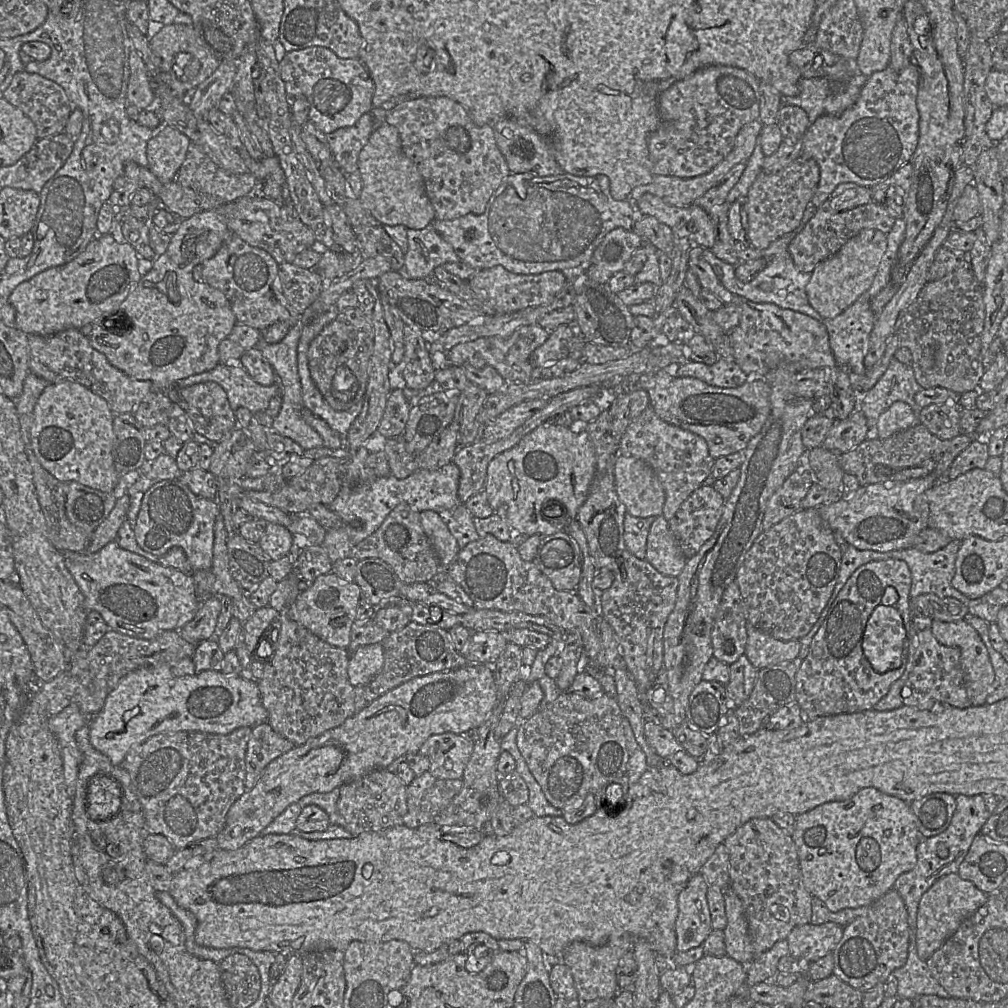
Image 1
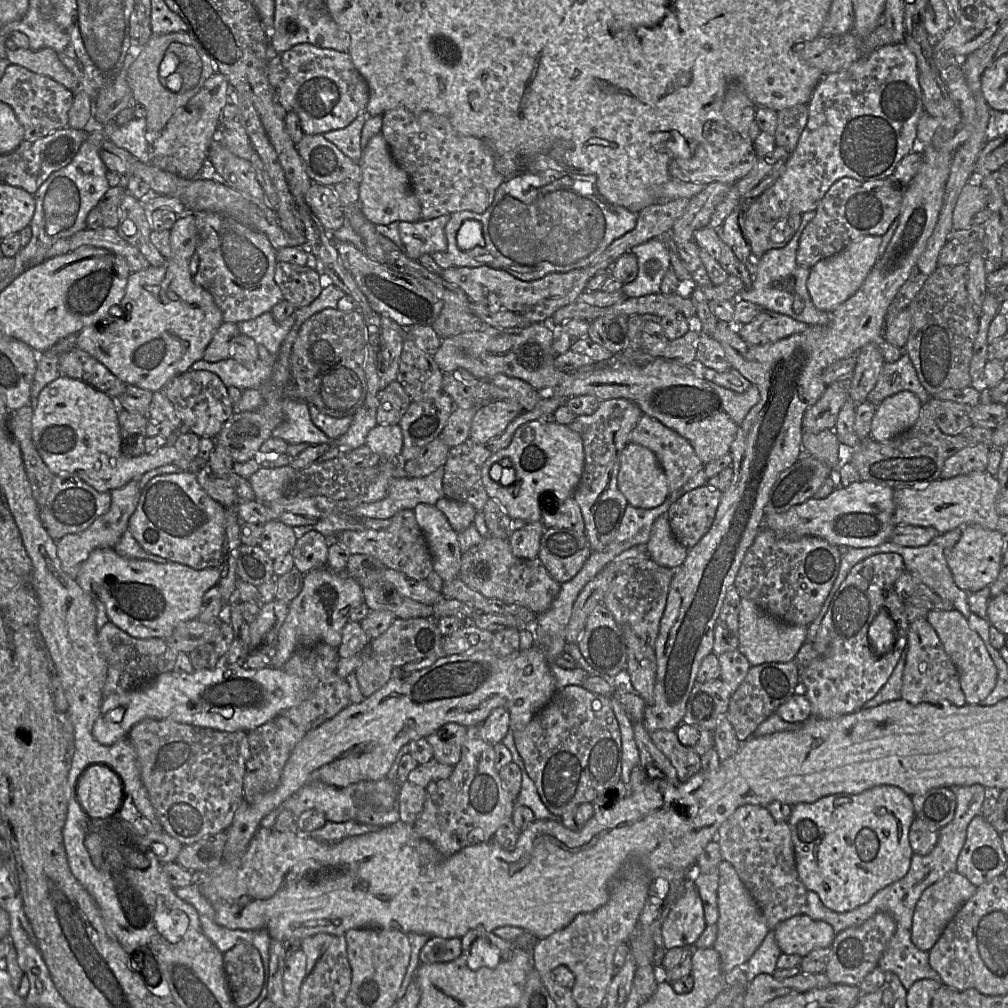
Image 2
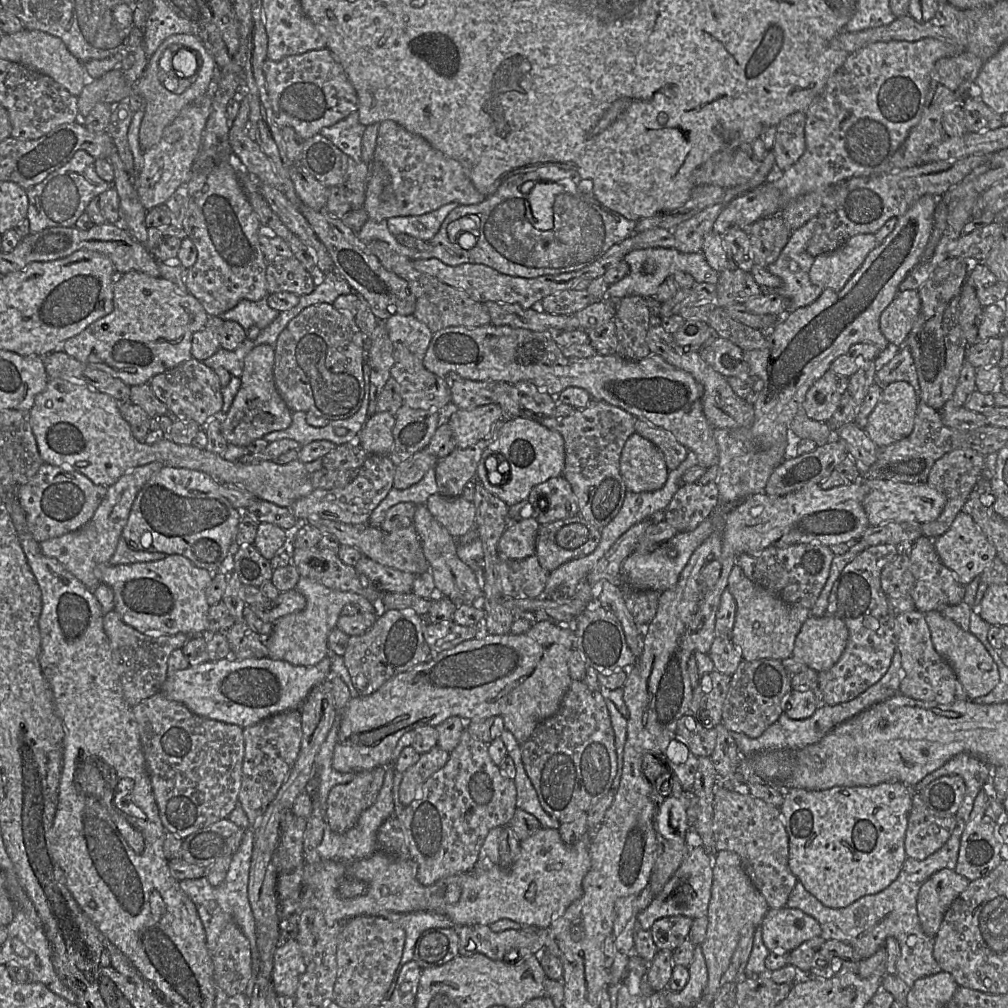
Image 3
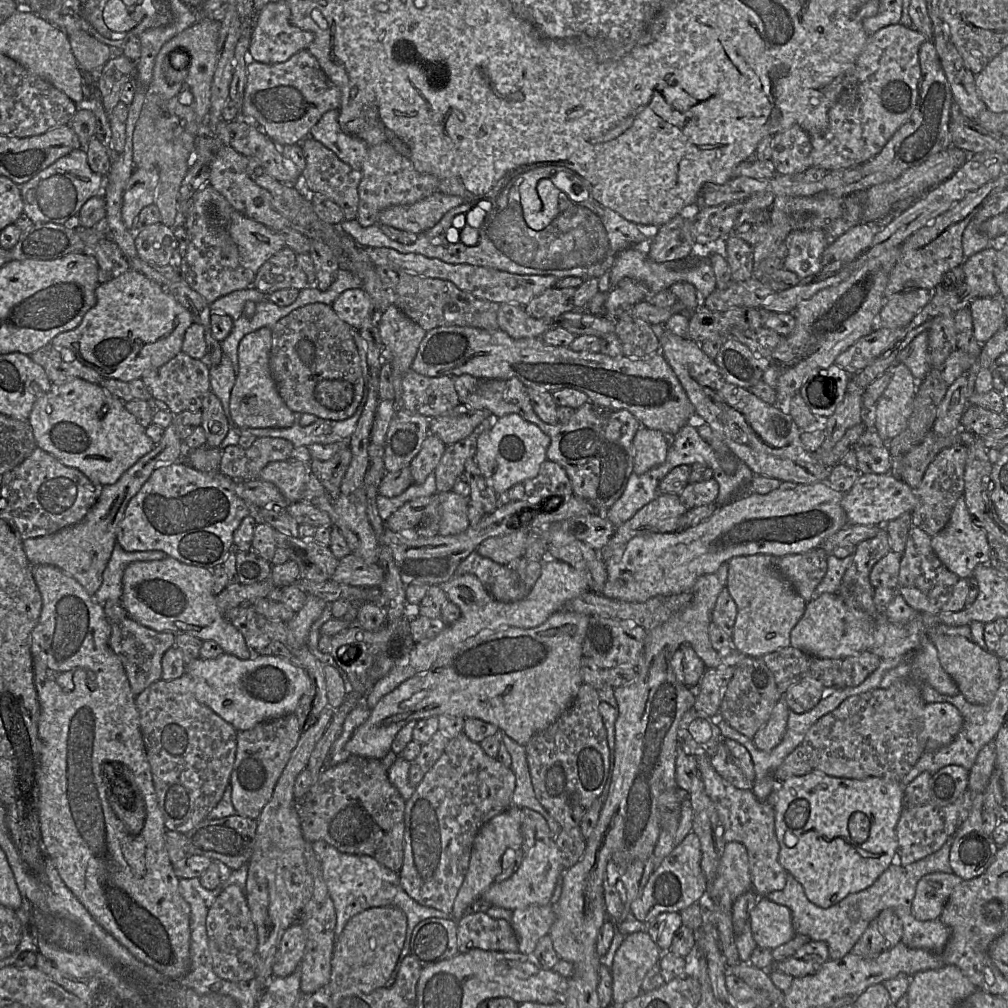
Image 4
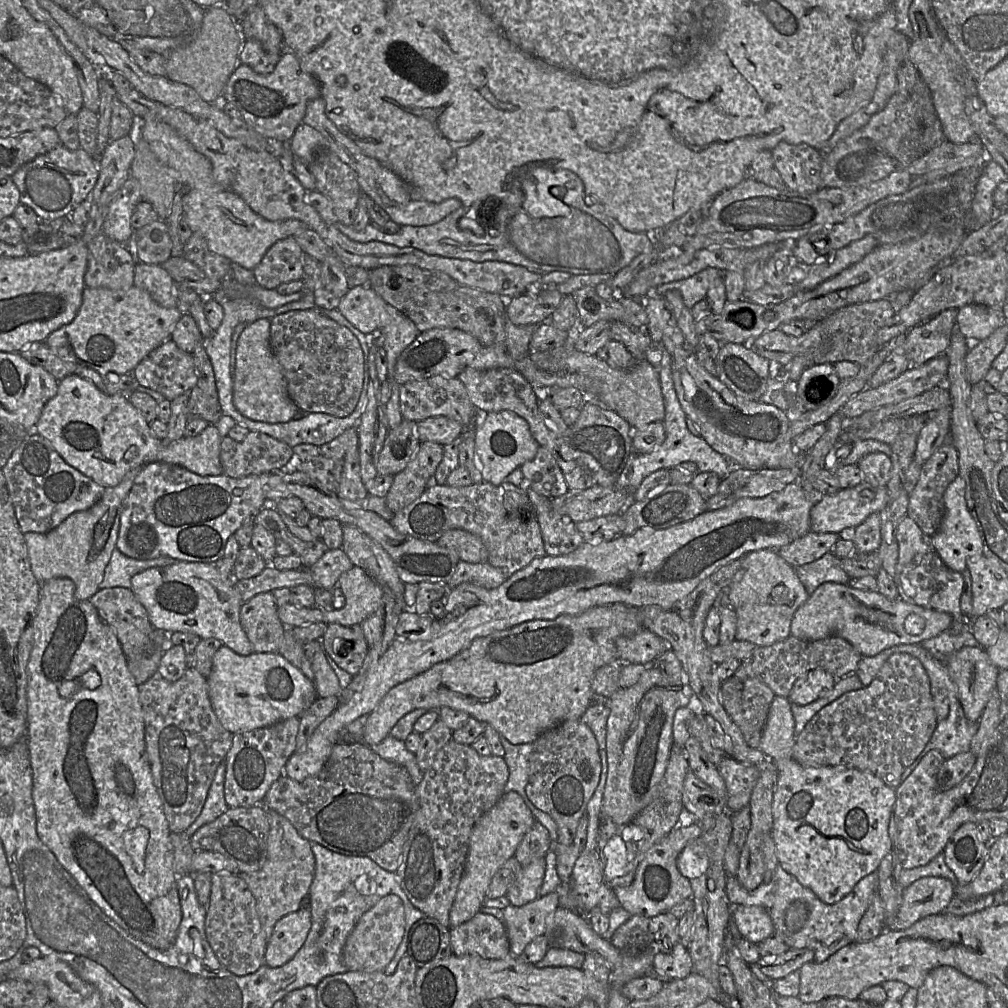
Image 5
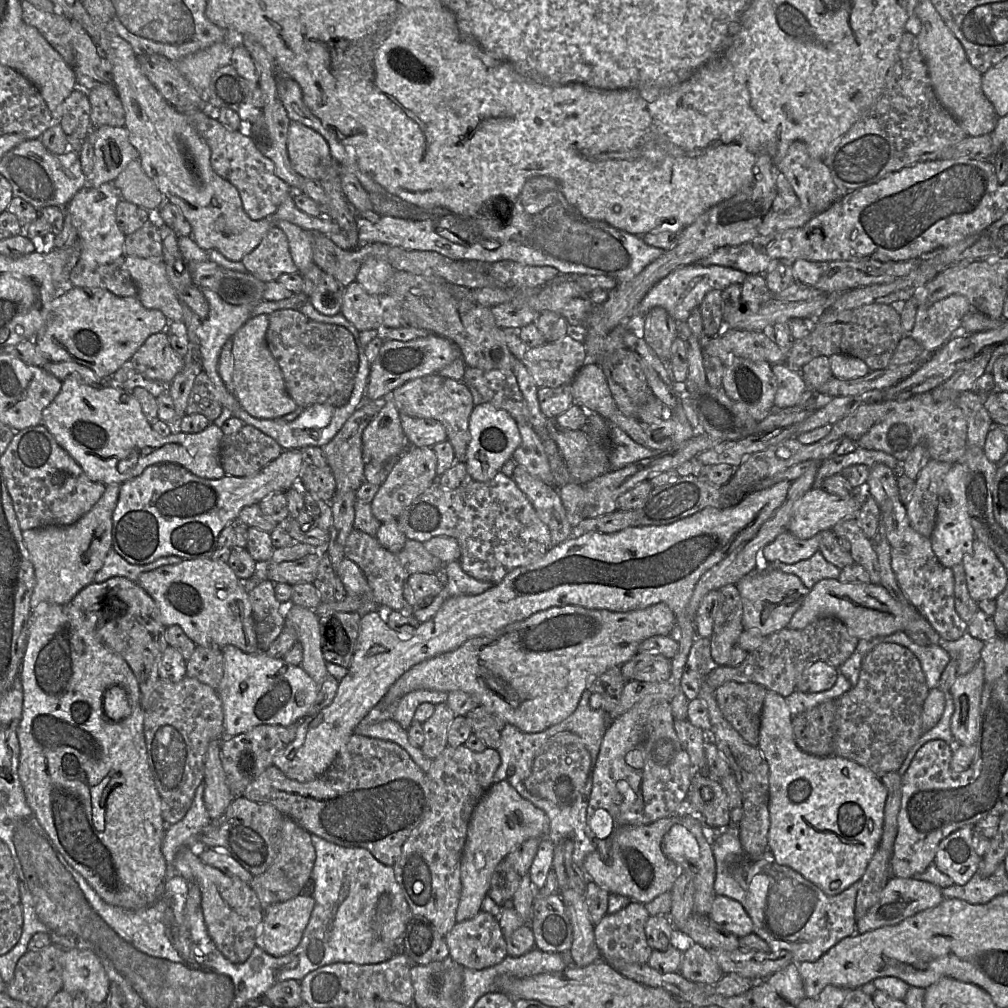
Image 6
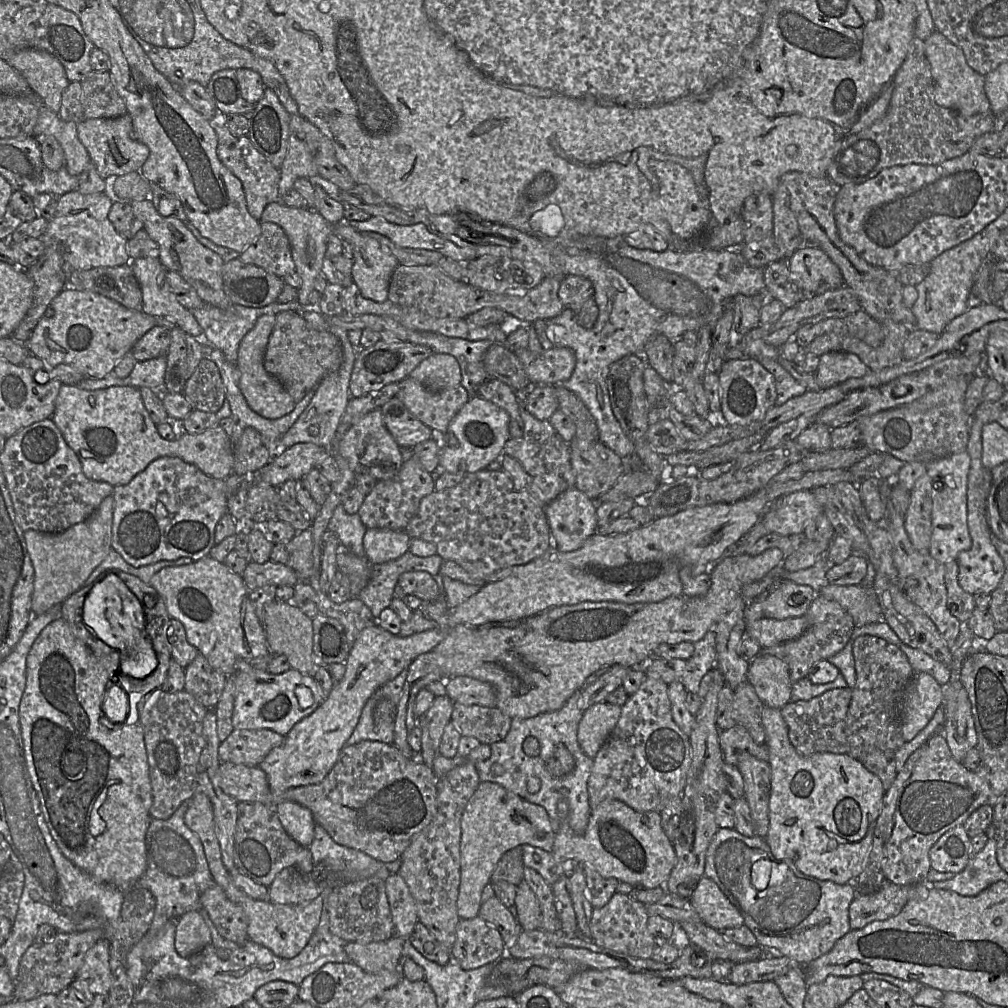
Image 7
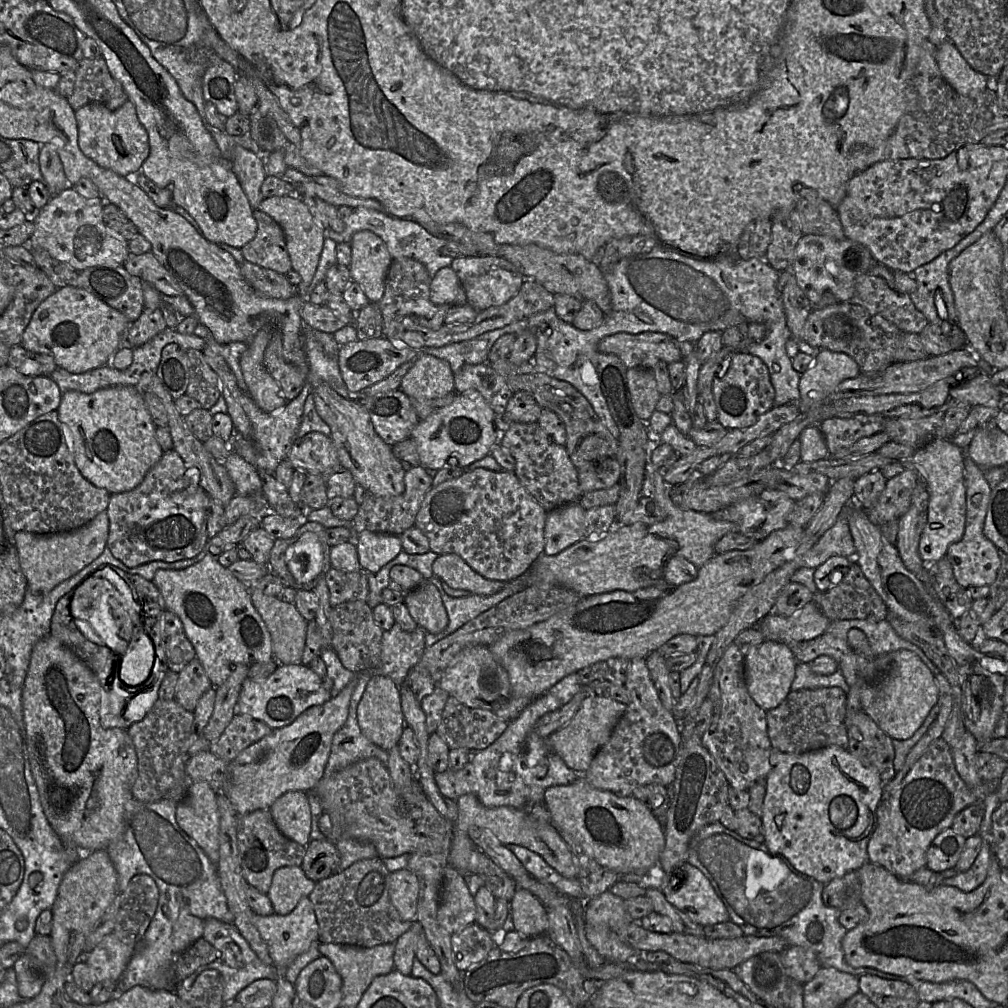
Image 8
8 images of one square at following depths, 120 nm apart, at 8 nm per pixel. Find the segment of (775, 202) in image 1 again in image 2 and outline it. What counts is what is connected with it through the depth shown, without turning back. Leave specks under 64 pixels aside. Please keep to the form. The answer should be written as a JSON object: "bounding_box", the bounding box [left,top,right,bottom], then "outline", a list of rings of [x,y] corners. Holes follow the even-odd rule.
{"bounding_box":[744,202,800,259],"outline":[[[753,202],[744,214],[744,227],[750,241],[751,253],[760,259],[769,250],[783,248],[796,233],[800,222],[800,214],[761,221],[758,203]]]}

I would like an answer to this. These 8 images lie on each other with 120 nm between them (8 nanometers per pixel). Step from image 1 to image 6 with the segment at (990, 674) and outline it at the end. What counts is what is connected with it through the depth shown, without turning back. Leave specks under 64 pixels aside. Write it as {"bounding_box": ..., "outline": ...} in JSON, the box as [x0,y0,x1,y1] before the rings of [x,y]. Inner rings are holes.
{"bounding_box":[949,659,984,745],"outline":[[[980,659],[971,671],[957,676],[949,691],[954,702],[951,732],[957,745],[976,744],[984,682],[984,662]]]}

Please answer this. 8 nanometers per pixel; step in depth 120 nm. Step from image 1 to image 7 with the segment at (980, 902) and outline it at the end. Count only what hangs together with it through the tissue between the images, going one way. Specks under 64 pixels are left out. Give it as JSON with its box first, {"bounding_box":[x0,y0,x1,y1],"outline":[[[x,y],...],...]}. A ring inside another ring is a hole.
{"bounding_box":[849,881,930,930],"outline":[[[885,881],[881,888],[870,895],[855,897],[849,906],[851,930],[859,930],[874,921],[882,921],[901,912],[912,899],[926,898],[930,885],[896,885]]]}

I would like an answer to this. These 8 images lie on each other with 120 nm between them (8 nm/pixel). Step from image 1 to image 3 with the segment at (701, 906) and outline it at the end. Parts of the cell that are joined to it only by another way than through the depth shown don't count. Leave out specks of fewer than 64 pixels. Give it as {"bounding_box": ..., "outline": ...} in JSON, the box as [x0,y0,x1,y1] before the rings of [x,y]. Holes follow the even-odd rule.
{"bounding_box":[650,915,692,951],"outline":[[[682,915],[655,921],[650,931],[658,950],[674,951],[689,936],[692,922],[692,918]]]}

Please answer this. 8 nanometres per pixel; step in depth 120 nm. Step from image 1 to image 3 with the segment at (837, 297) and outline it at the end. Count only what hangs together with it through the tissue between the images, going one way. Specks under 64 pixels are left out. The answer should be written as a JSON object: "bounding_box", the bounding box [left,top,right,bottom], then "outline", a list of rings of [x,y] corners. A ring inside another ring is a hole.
{"bounding_box":[809,234,877,289],"outline":[[[857,234],[835,251],[815,257],[809,272],[814,285],[841,289],[877,246],[875,234]]]}

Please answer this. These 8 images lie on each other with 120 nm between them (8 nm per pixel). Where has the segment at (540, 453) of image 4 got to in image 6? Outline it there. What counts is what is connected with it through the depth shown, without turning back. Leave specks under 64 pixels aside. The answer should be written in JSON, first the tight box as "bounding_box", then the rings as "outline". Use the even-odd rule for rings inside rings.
{"bounding_box":[465,402,520,482],"outline":[[[484,402],[474,407],[469,419],[469,432],[471,438],[465,456],[467,472],[474,481],[489,482],[520,446],[518,424],[507,411]]]}

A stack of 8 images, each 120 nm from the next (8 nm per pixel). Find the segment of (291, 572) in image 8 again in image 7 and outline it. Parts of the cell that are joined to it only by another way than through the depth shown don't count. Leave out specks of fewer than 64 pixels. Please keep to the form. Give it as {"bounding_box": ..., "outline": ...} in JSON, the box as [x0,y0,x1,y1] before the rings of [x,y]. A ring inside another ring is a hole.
{"bounding_box":[270,529,315,581],"outline":[[[311,529],[297,532],[287,543],[274,544],[270,560],[293,569],[298,581],[309,581],[315,574]]]}

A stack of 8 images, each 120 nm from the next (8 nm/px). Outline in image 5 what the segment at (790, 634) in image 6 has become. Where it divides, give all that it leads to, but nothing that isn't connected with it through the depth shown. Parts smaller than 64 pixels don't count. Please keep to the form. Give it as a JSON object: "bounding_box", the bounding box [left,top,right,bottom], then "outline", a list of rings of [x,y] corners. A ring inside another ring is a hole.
{"bounding_box":[734,635,862,697],"outline":[[[789,635],[769,646],[756,647],[741,661],[734,675],[740,679],[756,678],[766,684],[777,696],[788,697],[795,681],[805,672],[822,669],[836,680],[854,673],[862,655],[845,639],[829,636],[820,640],[803,640]]]}

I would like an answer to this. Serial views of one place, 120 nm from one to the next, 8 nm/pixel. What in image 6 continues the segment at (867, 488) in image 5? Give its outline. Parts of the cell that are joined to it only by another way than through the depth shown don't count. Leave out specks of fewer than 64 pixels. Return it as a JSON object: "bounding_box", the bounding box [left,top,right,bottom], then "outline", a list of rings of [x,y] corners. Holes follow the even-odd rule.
{"bounding_box":[788,487,868,539],"outline":[[[822,487],[811,488],[793,505],[788,532],[807,539],[823,530],[832,530],[842,520],[857,518],[868,491],[855,489],[853,496],[840,497]]]}

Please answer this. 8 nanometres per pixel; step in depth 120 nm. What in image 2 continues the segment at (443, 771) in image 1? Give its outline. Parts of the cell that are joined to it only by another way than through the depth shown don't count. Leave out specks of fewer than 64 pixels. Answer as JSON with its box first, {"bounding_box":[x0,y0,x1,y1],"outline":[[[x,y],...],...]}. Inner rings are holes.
{"bounding_box":[426,723,467,767],"outline":[[[448,723],[426,738],[433,748],[433,758],[442,764],[454,767],[461,758],[467,728]]]}

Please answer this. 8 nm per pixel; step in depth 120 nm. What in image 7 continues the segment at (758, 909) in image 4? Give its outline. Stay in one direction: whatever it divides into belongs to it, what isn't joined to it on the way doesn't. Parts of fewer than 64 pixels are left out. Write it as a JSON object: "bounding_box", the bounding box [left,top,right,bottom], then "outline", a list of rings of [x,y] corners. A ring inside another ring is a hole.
{"bounding_box":[689,876,744,932],"outline":[[[706,876],[698,881],[689,901],[701,920],[709,927],[721,932],[744,925],[743,916],[728,900],[719,887]]]}

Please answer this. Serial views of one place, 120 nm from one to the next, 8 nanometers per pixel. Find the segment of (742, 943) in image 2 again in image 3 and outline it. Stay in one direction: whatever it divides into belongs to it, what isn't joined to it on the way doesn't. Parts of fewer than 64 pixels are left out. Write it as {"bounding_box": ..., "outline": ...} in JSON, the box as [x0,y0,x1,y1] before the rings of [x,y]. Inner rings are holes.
{"bounding_box":[700,850,769,996],"outline":[[[721,850],[713,855],[713,884],[707,914],[708,928],[706,938],[700,944],[708,971],[708,982],[703,996],[716,995],[722,984],[722,976],[731,964],[741,930],[745,926],[758,928],[769,909],[766,899],[745,872],[737,853]]]}

